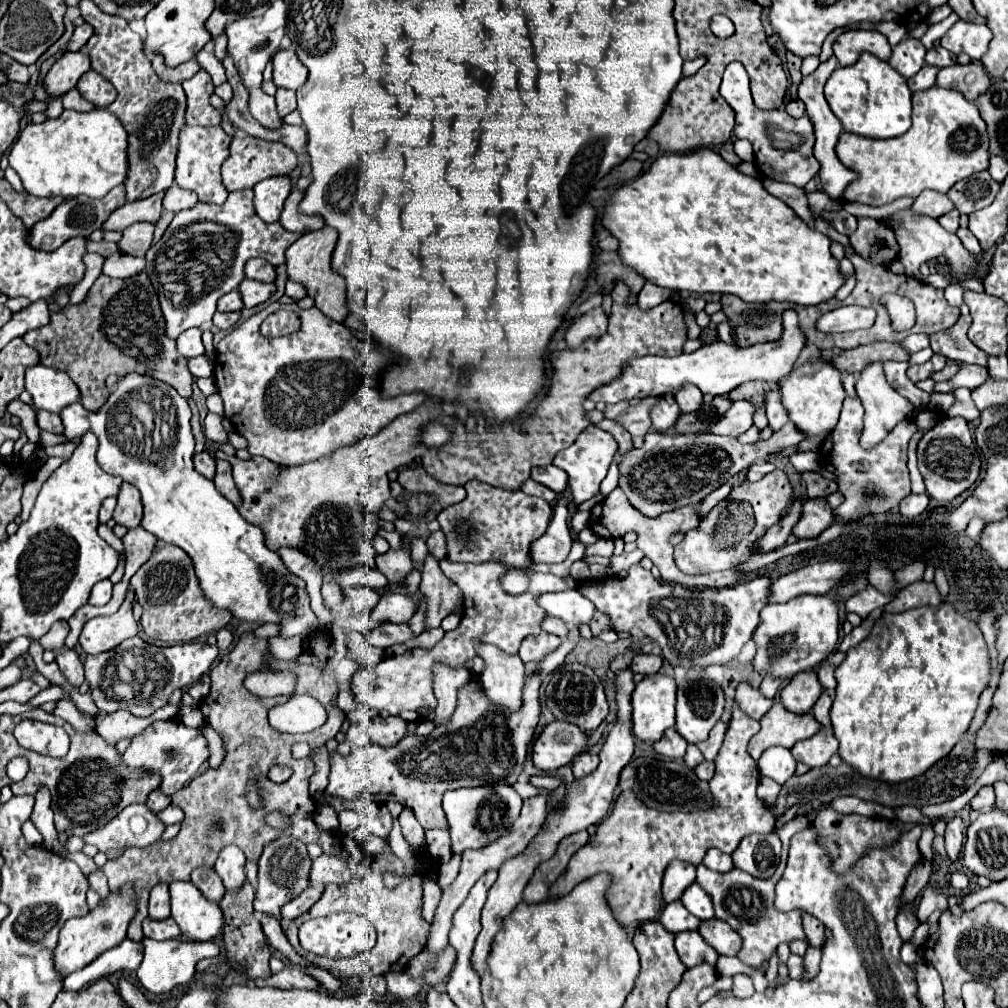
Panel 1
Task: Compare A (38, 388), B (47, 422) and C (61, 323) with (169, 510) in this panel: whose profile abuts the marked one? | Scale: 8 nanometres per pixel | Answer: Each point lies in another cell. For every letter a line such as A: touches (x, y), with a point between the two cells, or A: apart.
A: touches (69, 404)
B: touches (62, 423)
C: touches (159, 380)

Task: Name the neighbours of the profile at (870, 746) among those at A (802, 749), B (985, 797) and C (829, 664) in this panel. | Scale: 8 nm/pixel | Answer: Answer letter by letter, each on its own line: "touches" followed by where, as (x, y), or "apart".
A: touches (835, 738)
B: apart
C: touches (835, 671)

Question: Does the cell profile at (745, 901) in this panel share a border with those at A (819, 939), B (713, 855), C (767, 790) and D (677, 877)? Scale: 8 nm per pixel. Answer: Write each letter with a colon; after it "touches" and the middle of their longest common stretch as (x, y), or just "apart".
A: touches (802, 926)
B: touches (716, 871)
C: apart
D: touches (696, 873)

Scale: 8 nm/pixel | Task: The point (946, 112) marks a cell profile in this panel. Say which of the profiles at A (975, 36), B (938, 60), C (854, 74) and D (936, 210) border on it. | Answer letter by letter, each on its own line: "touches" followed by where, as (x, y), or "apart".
A: apart
B: apart
C: touches (891, 137)
D: touches (930, 189)

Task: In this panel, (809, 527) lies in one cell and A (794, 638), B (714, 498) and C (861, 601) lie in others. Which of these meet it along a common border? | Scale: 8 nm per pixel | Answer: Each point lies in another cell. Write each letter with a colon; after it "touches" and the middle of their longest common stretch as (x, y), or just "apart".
A: apart
B: apart
C: apart

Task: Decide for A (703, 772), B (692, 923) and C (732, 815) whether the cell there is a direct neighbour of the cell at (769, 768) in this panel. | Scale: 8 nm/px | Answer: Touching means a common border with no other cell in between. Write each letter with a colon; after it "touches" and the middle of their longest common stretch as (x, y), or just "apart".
A: apart
B: apart
C: touches (757, 768)

